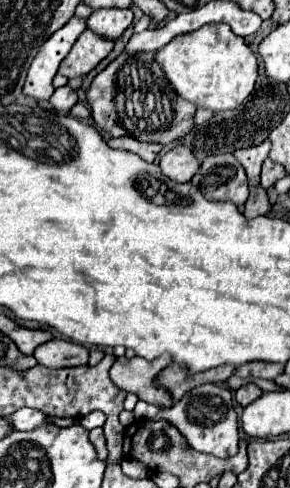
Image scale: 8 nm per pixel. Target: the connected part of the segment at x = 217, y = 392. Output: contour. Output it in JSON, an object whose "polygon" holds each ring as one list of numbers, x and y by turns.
{"polygon":[[199,385,183,395,183,399,175,401,173,407,161,411,159,419,167,419,171,425,175,425,195,451,209,453,221,459,233,457,237,453,237,413,233,409,233,395,227,385]]}

